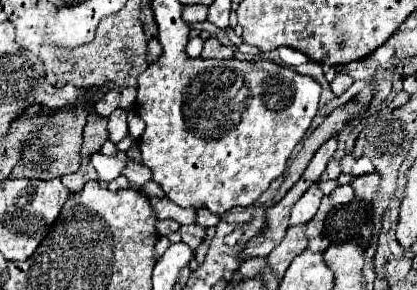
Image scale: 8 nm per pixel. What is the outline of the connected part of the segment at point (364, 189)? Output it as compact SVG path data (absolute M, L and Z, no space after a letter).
M366 174L366 176L358 176L350 186L354 186L354 190L356 190L356 198L358 200L366 200L366 202L370 202L374 196L376 196L376 192L378 192L378 186L380 186L380 174Z

